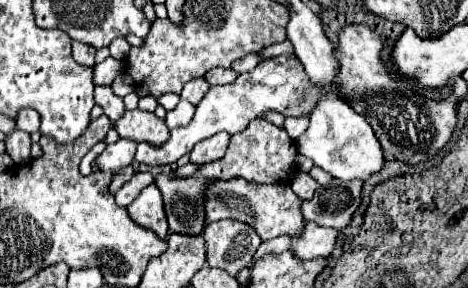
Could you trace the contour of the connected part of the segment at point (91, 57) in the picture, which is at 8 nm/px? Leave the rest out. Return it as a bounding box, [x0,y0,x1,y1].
[71,41,95,67]

